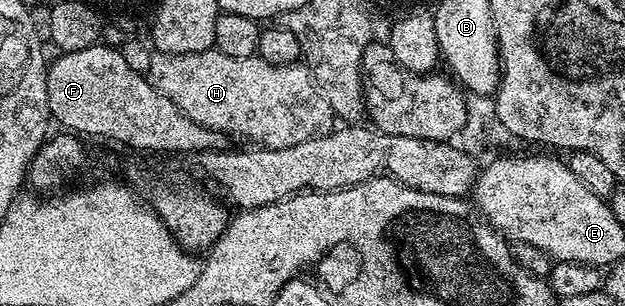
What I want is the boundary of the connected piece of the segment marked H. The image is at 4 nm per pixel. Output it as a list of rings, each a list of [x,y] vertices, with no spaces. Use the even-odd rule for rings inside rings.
[[[217,50],[174,55],[164,51],[152,54],[146,73],[151,84],[189,121],[205,125],[221,134],[248,135],[251,139],[267,139],[273,149],[301,145],[301,141],[326,135],[333,127],[333,116],[325,97],[315,88],[311,70],[302,62],[272,65],[259,58],[225,57]]]

